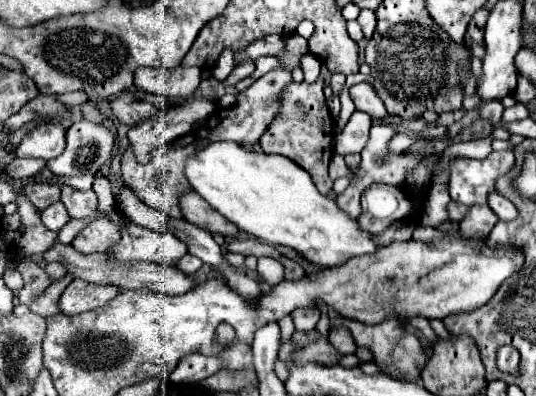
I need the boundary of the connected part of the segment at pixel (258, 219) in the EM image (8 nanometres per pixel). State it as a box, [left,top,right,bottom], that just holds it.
[184,142,378,266]

